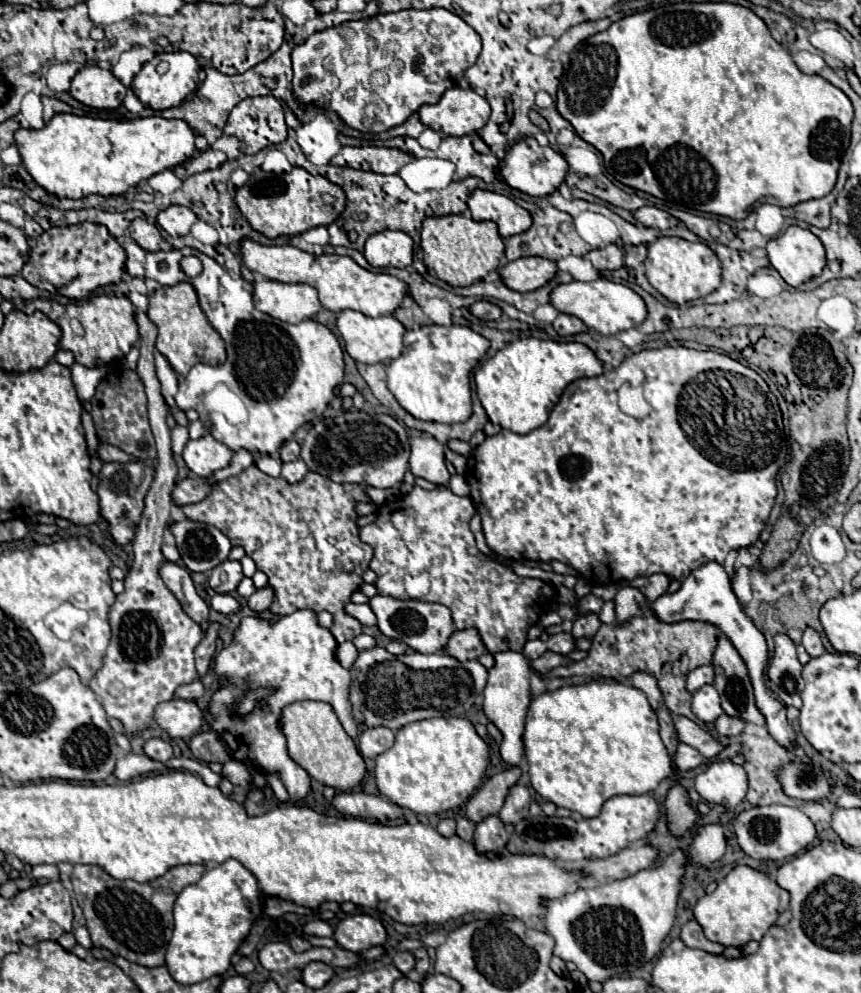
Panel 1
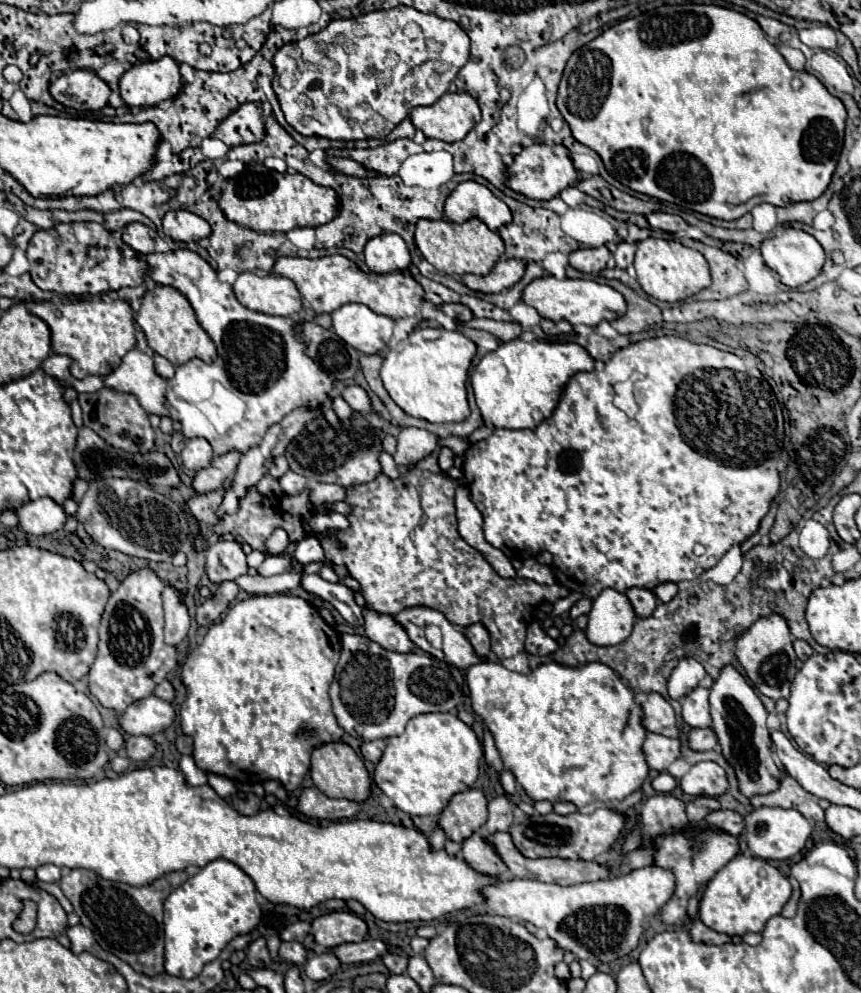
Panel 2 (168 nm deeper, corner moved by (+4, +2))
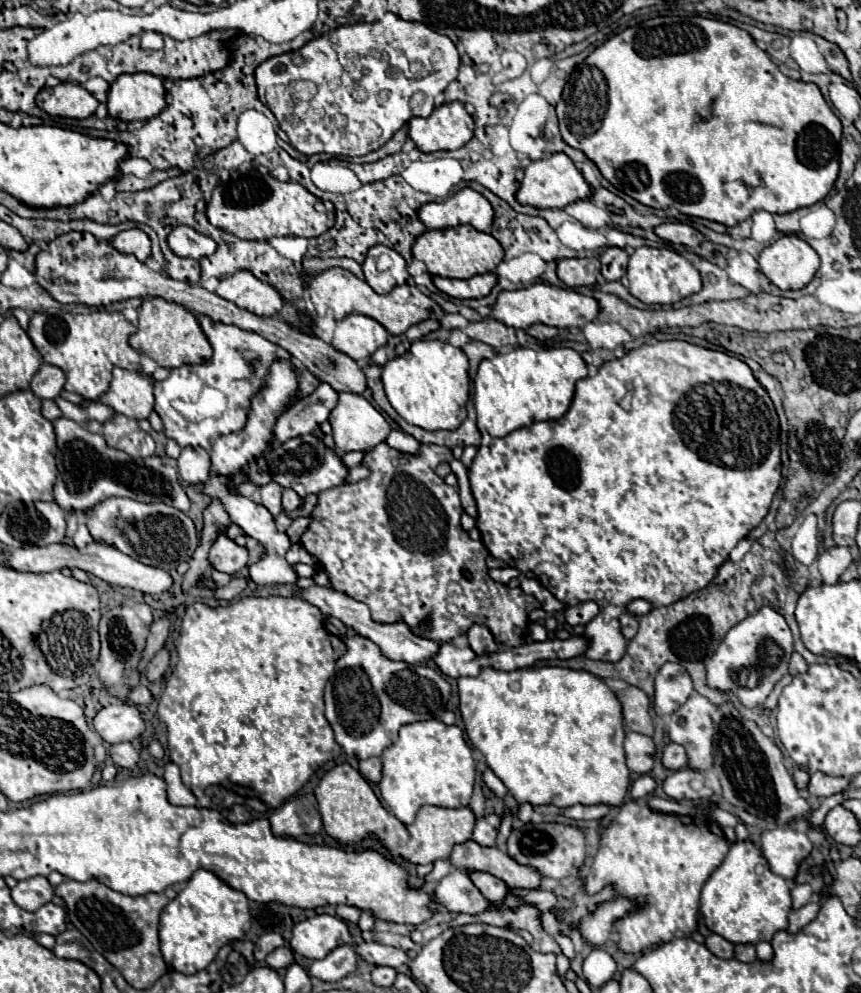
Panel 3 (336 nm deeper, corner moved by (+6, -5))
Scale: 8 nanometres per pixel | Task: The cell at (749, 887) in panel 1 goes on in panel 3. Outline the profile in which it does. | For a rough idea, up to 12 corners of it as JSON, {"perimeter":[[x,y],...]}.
{"perimeter":[[751,840],[701,890],[707,928],[733,944],[787,930],[789,882]]}

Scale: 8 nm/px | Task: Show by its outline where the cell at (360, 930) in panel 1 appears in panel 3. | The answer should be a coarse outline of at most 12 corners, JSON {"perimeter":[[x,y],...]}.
{"perimeter":[[329,914],[297,922],[291,950],[311,960],[351,942]]}

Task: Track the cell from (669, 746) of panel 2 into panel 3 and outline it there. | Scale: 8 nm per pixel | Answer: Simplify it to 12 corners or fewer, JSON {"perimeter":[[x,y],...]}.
{"perimeter":[[625,732],[625,762],[647,774],[655,744],[649,736]]}

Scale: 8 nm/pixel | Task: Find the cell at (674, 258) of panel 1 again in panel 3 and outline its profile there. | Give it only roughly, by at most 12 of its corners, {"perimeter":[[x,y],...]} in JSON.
{"perimeter":[[667,248],[629,256],[629,292],[675,304],[701,290],[697,268]]}

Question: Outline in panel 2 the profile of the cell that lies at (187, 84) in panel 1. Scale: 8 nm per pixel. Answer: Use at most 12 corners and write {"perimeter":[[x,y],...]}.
{"perimeter":[[171,57],[135,63],[119,81],[131,107],[181,91]]}

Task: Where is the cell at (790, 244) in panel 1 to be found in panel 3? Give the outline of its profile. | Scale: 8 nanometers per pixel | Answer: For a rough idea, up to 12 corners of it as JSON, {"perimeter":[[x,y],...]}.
{"perimeter":[[781,236],[757,258],[781,290],[801,290],[819,268],[799,236]]}

